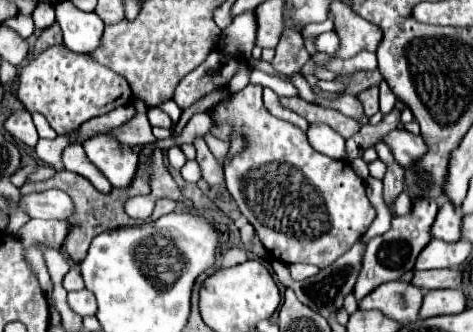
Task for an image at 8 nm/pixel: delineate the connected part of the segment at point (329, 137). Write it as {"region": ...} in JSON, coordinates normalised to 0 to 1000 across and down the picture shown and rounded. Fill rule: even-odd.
{"region":[[[653,380],[649,392],[649,416],[653,434],[696,470],[696,476],[717,476],[717,482],[734,482],[734,452],[729,452],[729,422],[704,398],[696,380]]]}

